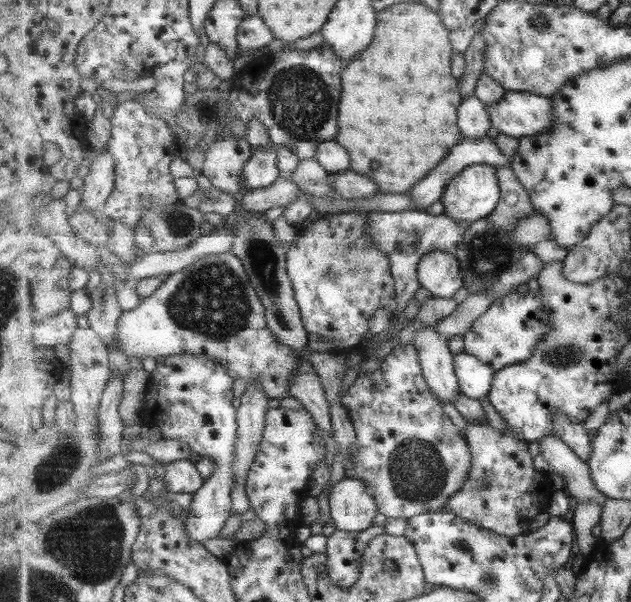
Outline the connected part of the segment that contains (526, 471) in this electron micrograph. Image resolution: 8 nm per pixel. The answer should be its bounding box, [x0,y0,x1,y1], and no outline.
[446,420,554,536]

